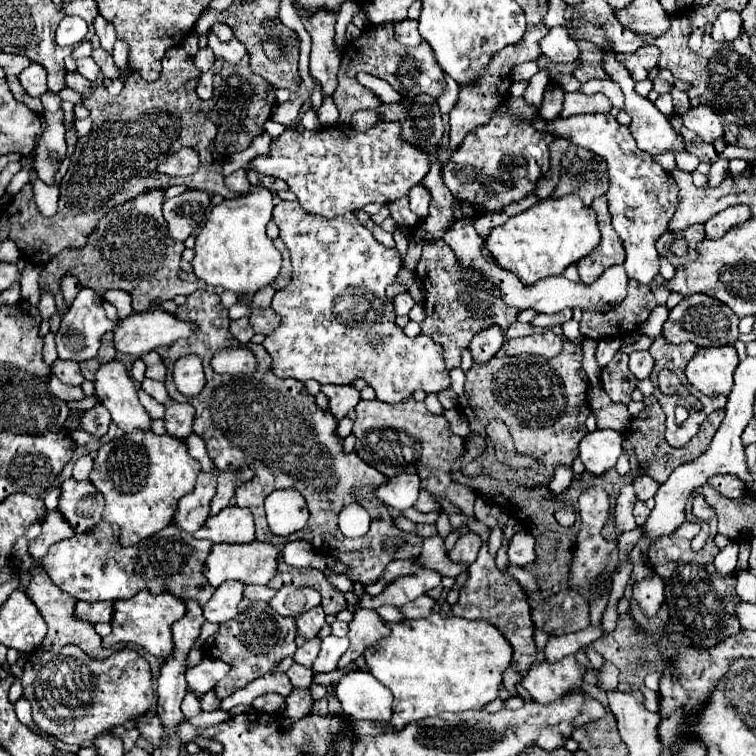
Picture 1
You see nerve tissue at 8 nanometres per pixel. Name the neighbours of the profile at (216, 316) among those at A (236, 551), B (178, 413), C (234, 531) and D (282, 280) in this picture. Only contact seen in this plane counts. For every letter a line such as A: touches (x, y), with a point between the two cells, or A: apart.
A: touches (267, 542)
B: touches (194, 409)
C: touches (252, 517)
D: apart

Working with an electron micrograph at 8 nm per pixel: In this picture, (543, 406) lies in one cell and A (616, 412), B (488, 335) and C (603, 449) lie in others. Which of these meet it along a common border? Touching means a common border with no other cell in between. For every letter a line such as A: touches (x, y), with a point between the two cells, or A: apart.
A: touches (587, 400)
B: touches (488, 360)
C: touches (579, 442)

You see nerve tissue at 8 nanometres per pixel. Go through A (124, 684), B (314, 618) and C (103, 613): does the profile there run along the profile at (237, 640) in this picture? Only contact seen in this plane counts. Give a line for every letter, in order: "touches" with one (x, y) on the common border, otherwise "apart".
A: apart
B: touches (295, 632)
C: apart

